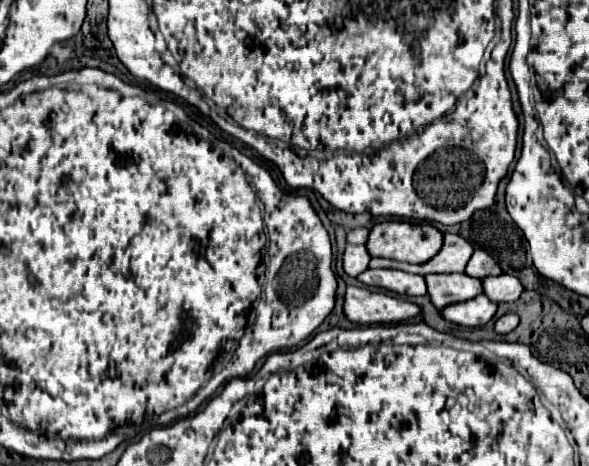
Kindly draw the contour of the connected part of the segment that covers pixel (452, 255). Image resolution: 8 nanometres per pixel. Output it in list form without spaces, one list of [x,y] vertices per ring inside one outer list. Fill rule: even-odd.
[[[446,234],[442,250],[432,260],[418,264],[418,266],[396,262],[394,268],[404,270],[404,272],[412,272],[412,274],[420,274],[420,276],[426,276],[432,272],[464,272],[472,252],[474,252],[474,248],[468,240],[464,240],[458,234]]]

